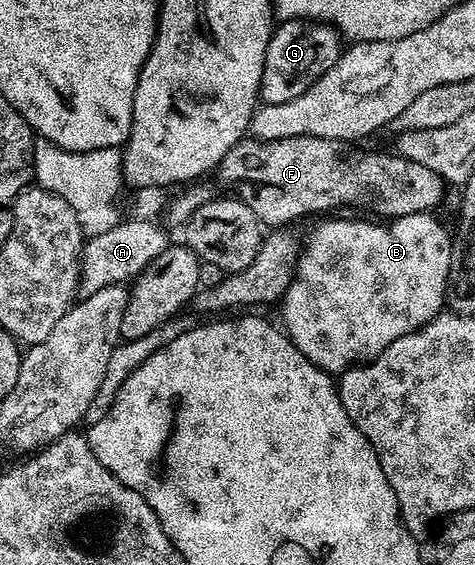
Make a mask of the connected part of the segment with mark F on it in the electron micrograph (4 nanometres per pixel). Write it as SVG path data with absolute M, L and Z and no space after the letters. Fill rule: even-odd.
M310 135L273 141L245 139L230 147L230 151L226 151L226 155L220 160L218 174L220 173L221 183L228 188L225 190L235 191L239 200L244 201L250 211L254 211L254 215L264 227L288 227L293 224L291 221L296 221L299 217L308 217L311 213L324 215L329 211L339 210L336 209L339 205L365 205L370 212L377 213L372 215L380 219L432 213L439 207L446 183L434 171L430 171L430 167L422 167L422 163L414 163L410 158L401 157L395 151L352 153L349 157L343 157L340 149L341 142Z

